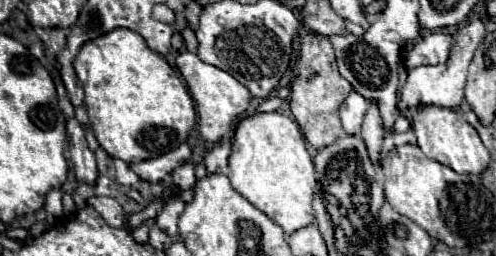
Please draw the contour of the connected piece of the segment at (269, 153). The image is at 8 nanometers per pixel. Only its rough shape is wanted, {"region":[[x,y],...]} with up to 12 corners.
{"region":[[295,120],[239,122],[231,186],[285,234],[313,224],[315,166]]}

